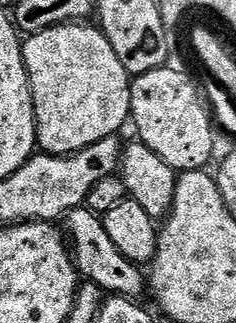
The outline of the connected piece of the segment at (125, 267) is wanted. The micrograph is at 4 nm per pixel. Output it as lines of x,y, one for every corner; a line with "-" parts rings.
85,206
75,208
65,217
65,236
69,241
71,259
75,262
75,270
84,281
96,284
104,293
112,296
124,296
127,300
138,301
143,291
148,291
149,280
144,269
134,264
113,242
109,234
105,234
102,216
91,212

